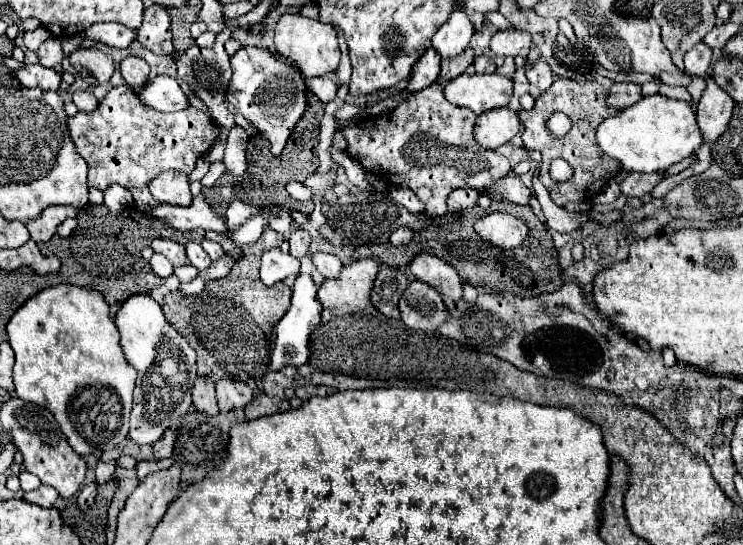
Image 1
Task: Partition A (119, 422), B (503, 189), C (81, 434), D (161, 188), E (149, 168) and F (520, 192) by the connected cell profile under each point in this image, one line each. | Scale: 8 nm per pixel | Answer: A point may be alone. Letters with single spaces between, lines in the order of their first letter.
A C
B F
D
E

